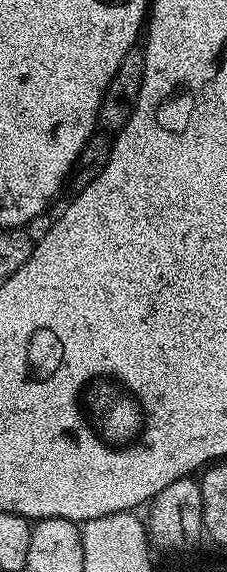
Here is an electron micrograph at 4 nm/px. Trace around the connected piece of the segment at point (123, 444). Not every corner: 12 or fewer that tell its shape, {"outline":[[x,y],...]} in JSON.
{"outline":[[114,373],[78,385],[86,433],[110,453],[142,445],[142,397]]}

